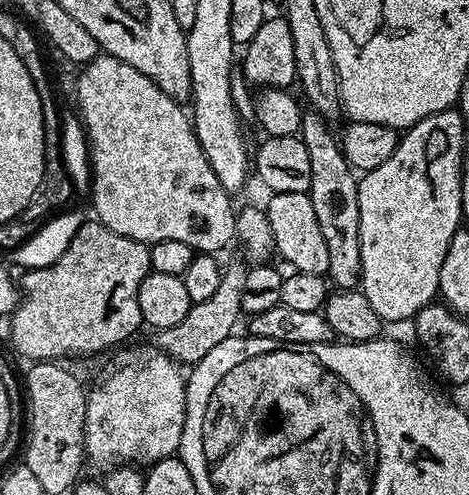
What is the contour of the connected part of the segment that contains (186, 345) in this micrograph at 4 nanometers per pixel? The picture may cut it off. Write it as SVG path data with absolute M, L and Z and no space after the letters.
M231 261L225 265L221 283L217 283L217 291L213 291L209 299L194 302L189 315L185 315L185 319L181 319L177 327L169 327L158 334L158 348L184 366L194 367L205 355L209 355L209 351L213 351L213 347L217 347L217 343L236 332L235 324L243 313L241 291L245 287L245 275L248 271L248 266L240 261Z

